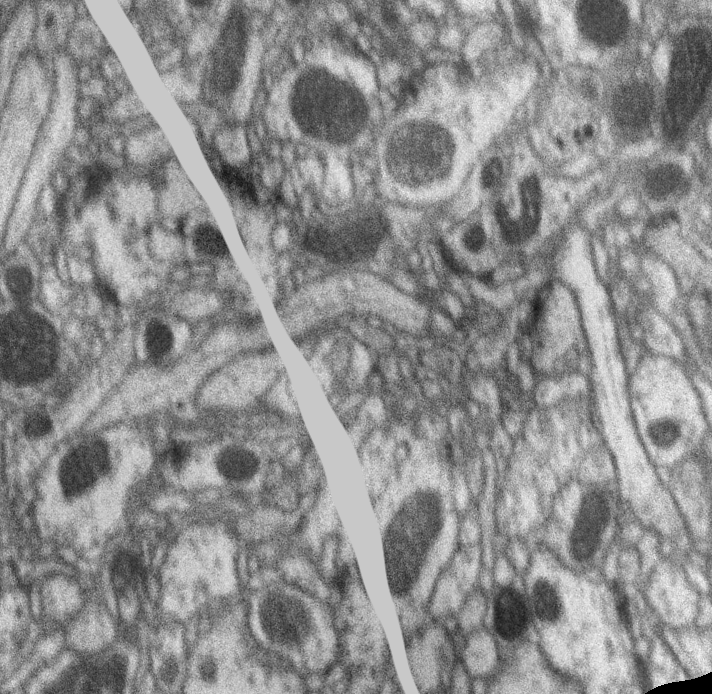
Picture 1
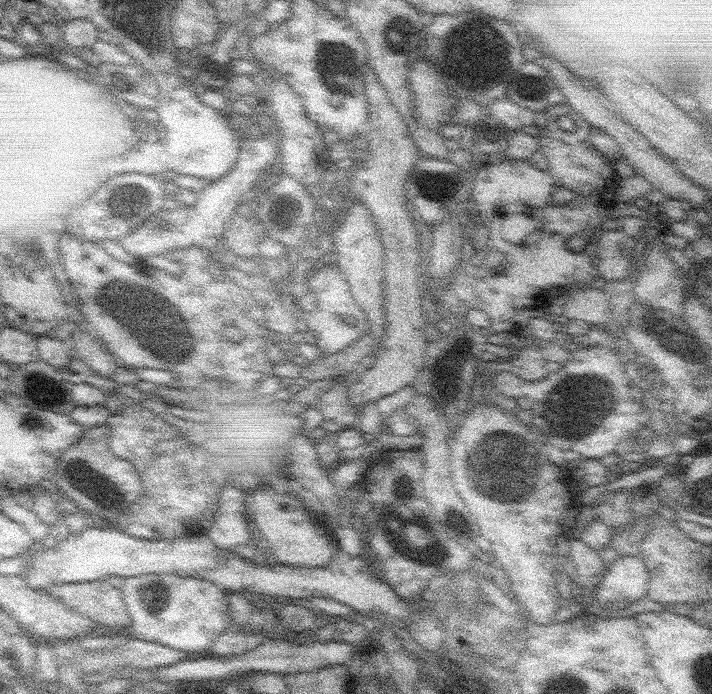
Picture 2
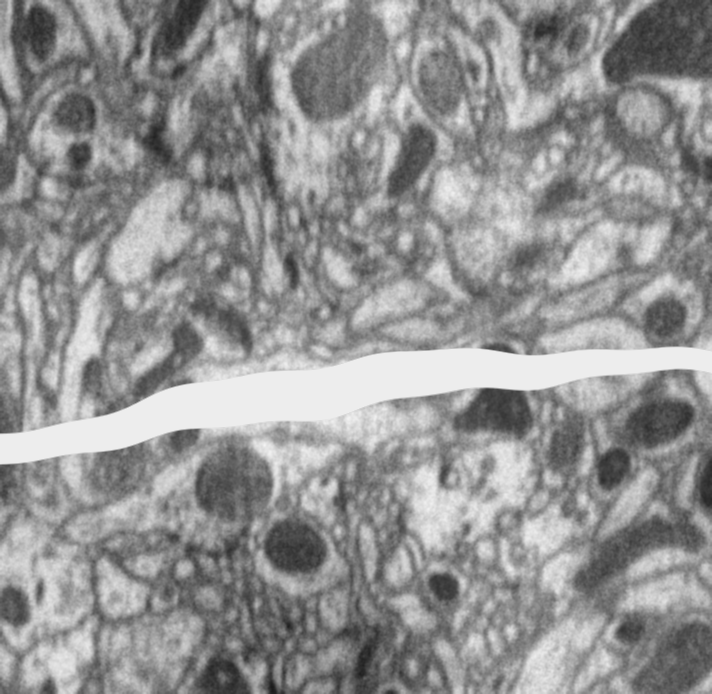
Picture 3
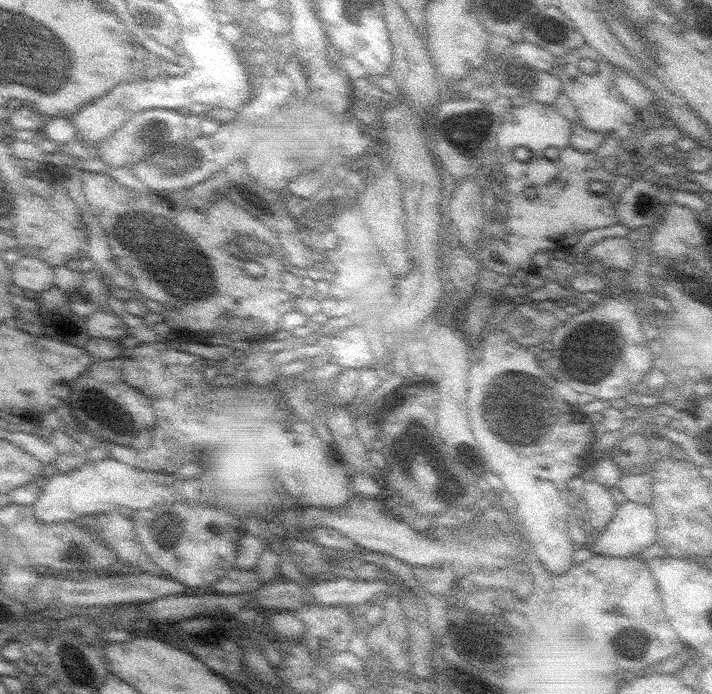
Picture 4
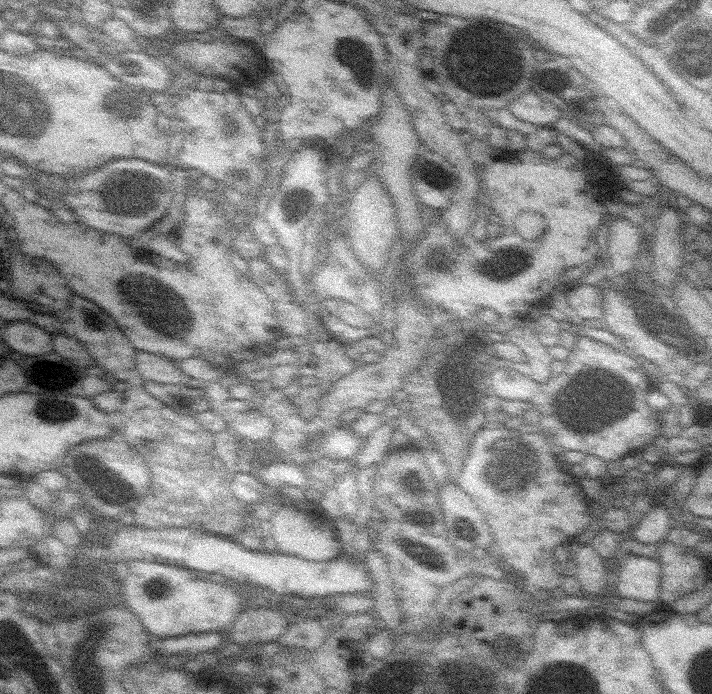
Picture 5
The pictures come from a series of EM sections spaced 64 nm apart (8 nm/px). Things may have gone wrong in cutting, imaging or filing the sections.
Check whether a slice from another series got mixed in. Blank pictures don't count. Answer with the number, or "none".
none

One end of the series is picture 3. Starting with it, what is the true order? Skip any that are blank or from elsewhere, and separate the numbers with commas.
3, 4, 2, 1, 5

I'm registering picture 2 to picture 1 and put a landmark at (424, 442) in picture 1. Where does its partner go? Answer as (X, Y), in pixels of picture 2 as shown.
(235, 358)

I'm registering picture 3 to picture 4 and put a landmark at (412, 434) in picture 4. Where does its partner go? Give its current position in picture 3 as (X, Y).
(193, 341)

